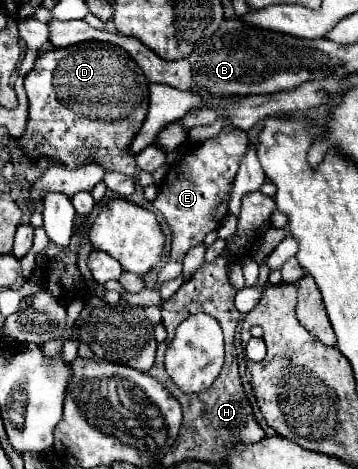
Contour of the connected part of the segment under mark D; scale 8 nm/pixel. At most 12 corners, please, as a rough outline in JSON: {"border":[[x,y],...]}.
{"border":[[85,41],[37,57],[17,147],[137,175],[149,79]]}

